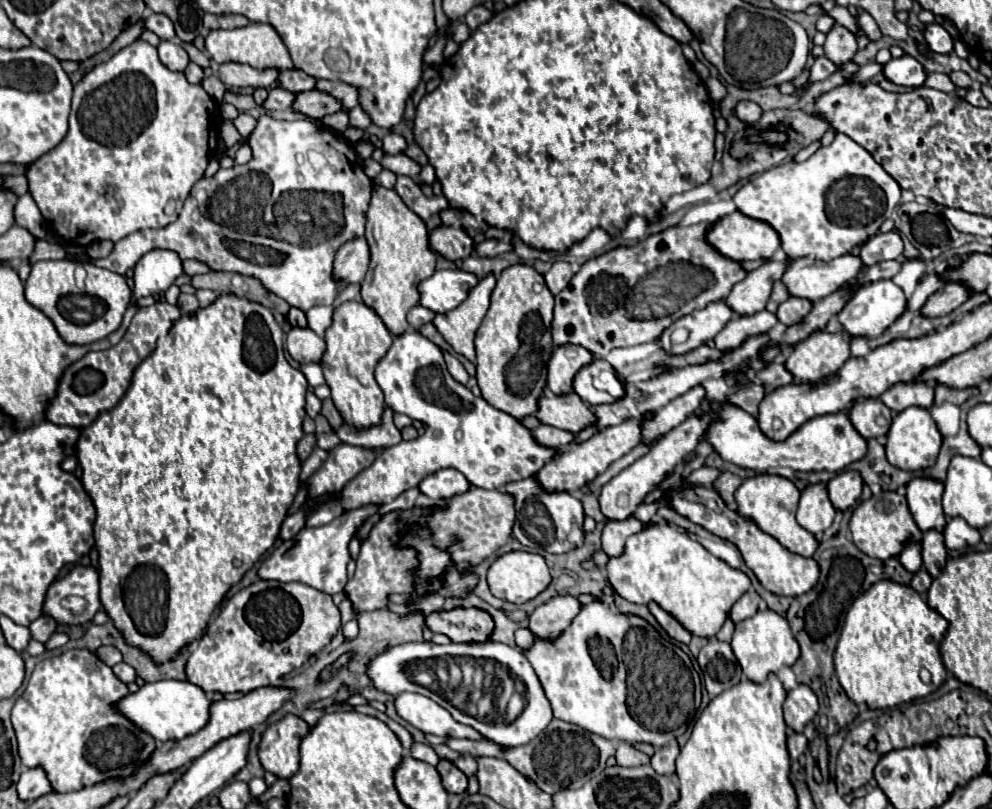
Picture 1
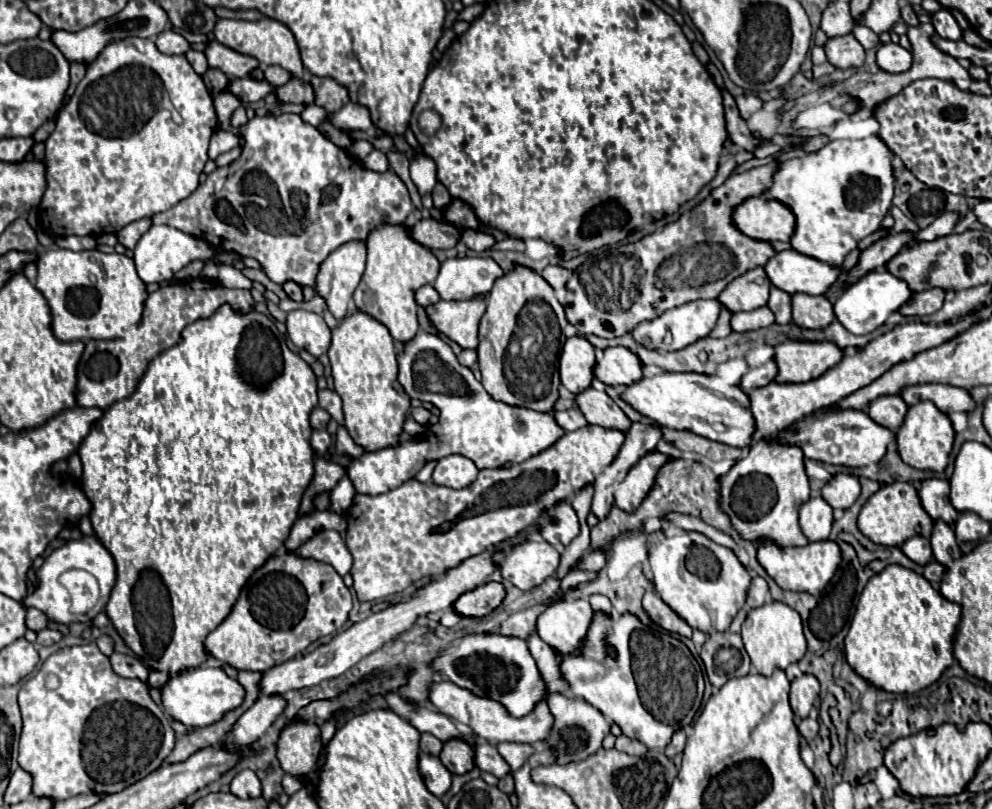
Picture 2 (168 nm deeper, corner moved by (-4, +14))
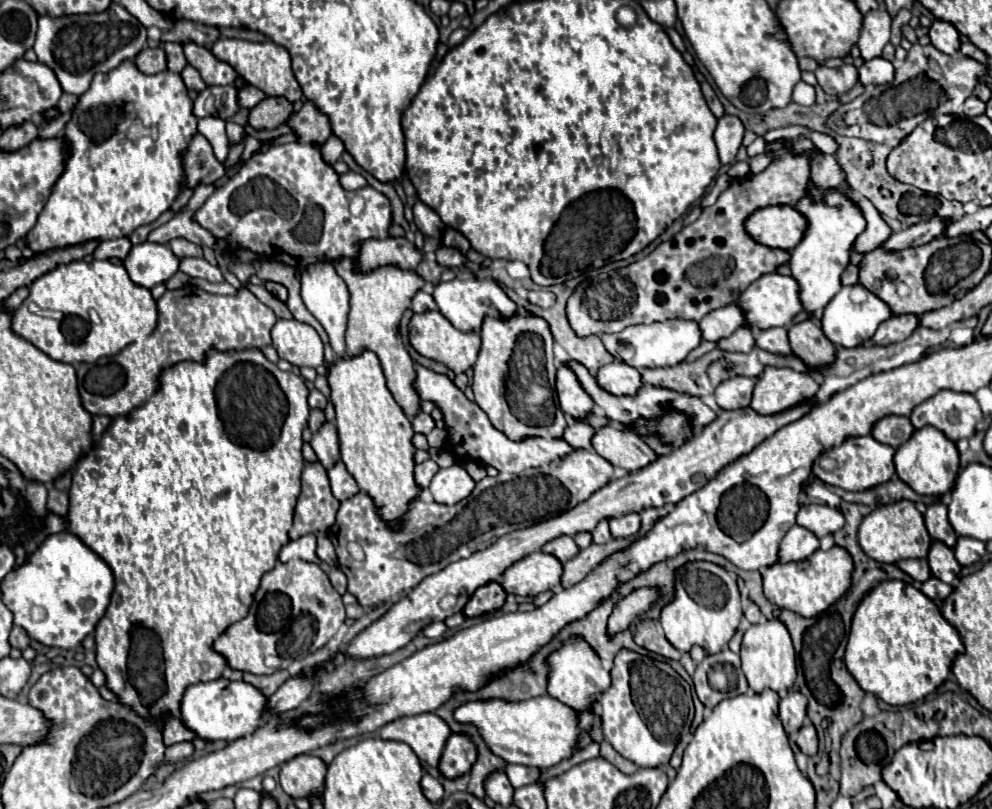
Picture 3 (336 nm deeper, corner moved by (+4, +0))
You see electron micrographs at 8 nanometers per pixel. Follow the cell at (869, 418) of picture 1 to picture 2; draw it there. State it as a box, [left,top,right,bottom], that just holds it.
[868,396,908,432]

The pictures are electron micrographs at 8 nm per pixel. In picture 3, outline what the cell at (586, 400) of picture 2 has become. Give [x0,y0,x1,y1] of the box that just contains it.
[592,424,656,472]

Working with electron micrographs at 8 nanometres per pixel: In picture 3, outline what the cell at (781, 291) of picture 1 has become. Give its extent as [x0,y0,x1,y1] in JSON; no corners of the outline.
[756,328,790,354]

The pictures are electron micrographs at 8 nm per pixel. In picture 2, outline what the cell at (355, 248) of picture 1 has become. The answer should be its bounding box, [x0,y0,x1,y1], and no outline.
[316,242,364,320]

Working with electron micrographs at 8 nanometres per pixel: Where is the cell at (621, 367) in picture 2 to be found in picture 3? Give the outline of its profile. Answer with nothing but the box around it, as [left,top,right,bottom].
[596,362,640,396]

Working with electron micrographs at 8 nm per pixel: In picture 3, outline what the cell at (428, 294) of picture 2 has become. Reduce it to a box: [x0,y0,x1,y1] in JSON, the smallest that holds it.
[412,290,436,314]

